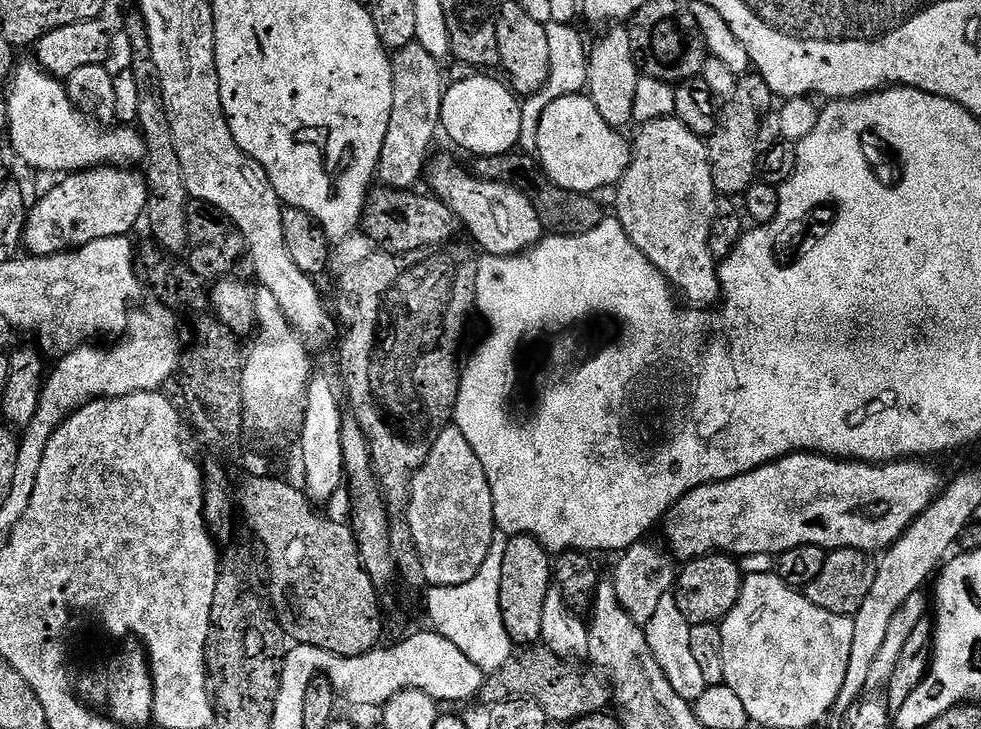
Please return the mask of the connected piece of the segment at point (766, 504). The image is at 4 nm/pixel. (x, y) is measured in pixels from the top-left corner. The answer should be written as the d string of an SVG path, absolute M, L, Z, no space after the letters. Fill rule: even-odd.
M797 452L764 464L753 472L724 480L721 484L703 484L677 500L663 517L668 548L680 562L703 556L723 554L728 558L766 556L779 558L800 548L824 548L845 552L879 553L888 548L932 505L942 491L942 480L928 462L888 462L883 466L861 466L836 458Z

